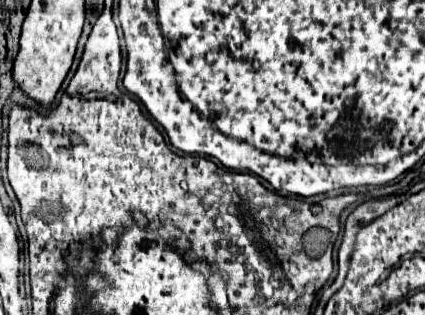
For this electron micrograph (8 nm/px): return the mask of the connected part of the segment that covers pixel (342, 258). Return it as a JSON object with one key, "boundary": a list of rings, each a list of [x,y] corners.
{"boundary":[[[387,196],[387,198],[375,198],[375,200],[367,200],[361,202],[345,220],[345,234],[343,234],[343,242],[339,248],[339,274],[335,278],[335,282],[331,284],[331,290],[339,290],[345,274],[347,274],[347,262],[353,250],[353,242],[355,242],[355,234],[359,232],[359,226],[369,224],[373,218],[385,214],[389,208],[397,206],[397,196]]]}

